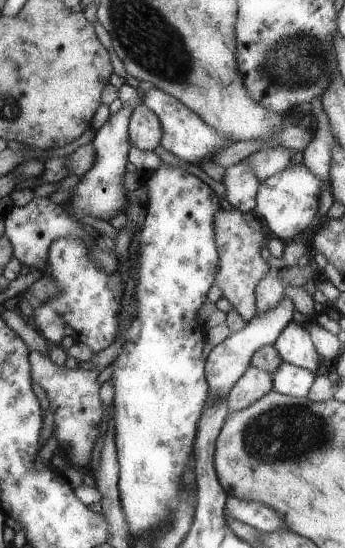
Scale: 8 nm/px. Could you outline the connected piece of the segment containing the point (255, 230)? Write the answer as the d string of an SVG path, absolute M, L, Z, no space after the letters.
M221 209L216 215L216 242L220 248L220 267L214 285L217 285L225 297L237 310L246 324L255 317L257 303L255 288L265 275L269 275L271 264L261 256L263 245L270 238L269 230L259 215L252 211L243 213L239 210Z

